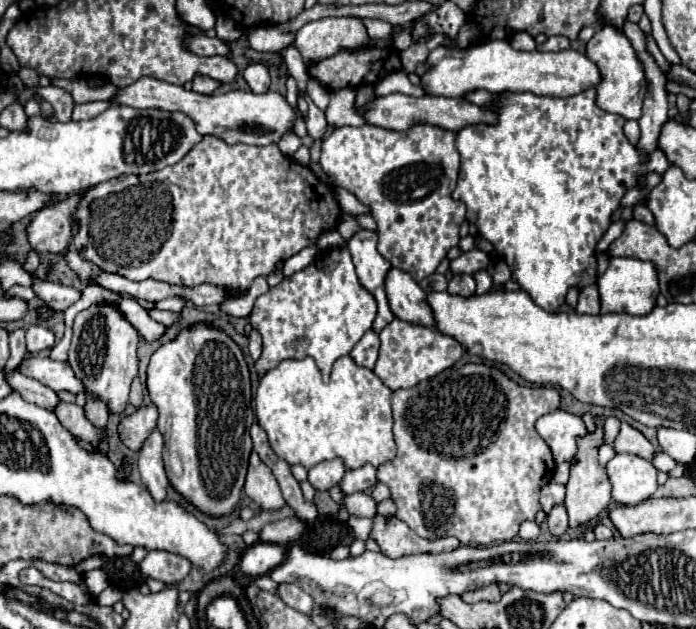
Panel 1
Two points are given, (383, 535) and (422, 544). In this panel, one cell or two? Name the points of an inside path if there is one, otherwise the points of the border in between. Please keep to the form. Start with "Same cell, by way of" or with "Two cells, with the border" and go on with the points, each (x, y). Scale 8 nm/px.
Same cell, by way of (393, 546)

